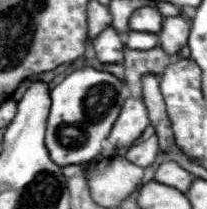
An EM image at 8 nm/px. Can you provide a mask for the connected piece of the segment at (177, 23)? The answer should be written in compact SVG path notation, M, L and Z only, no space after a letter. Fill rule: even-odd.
M183 16L165 18L163 30L159 32L159 38L161 38L161 46L165 48L165 52L169 56L177 56L179 50L187 44L189 28L191 28L191 22L185 20Z

